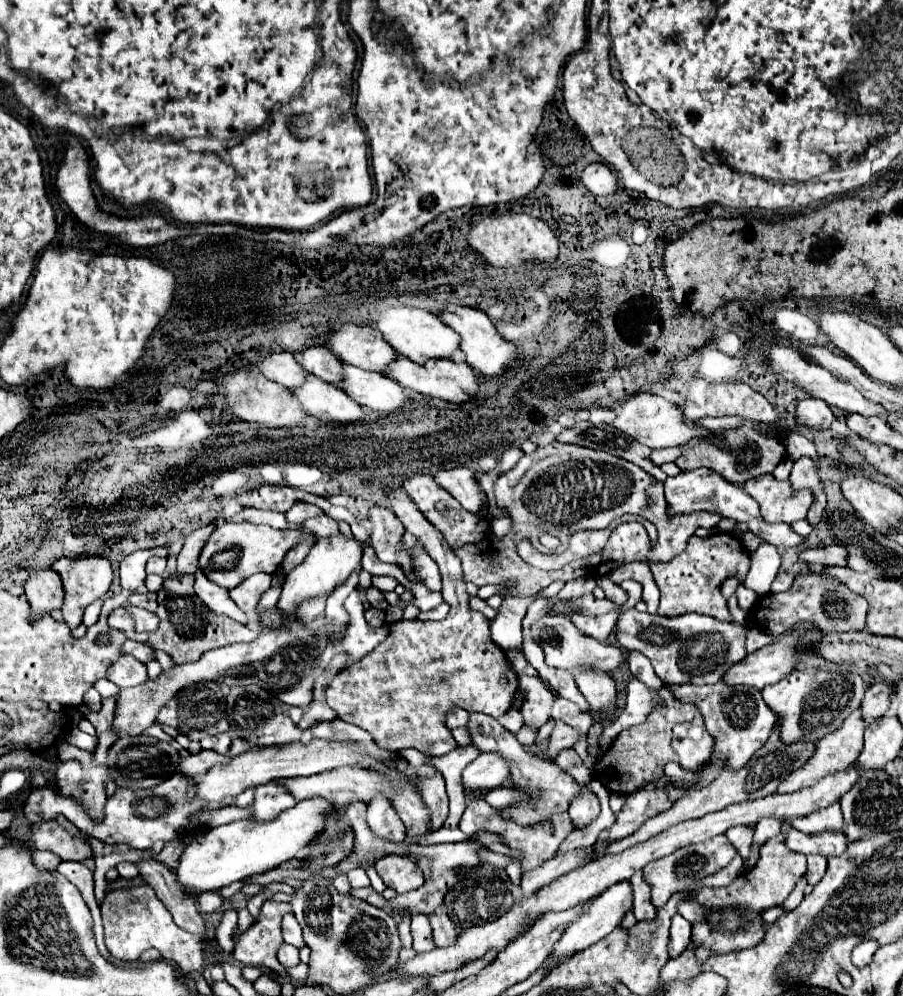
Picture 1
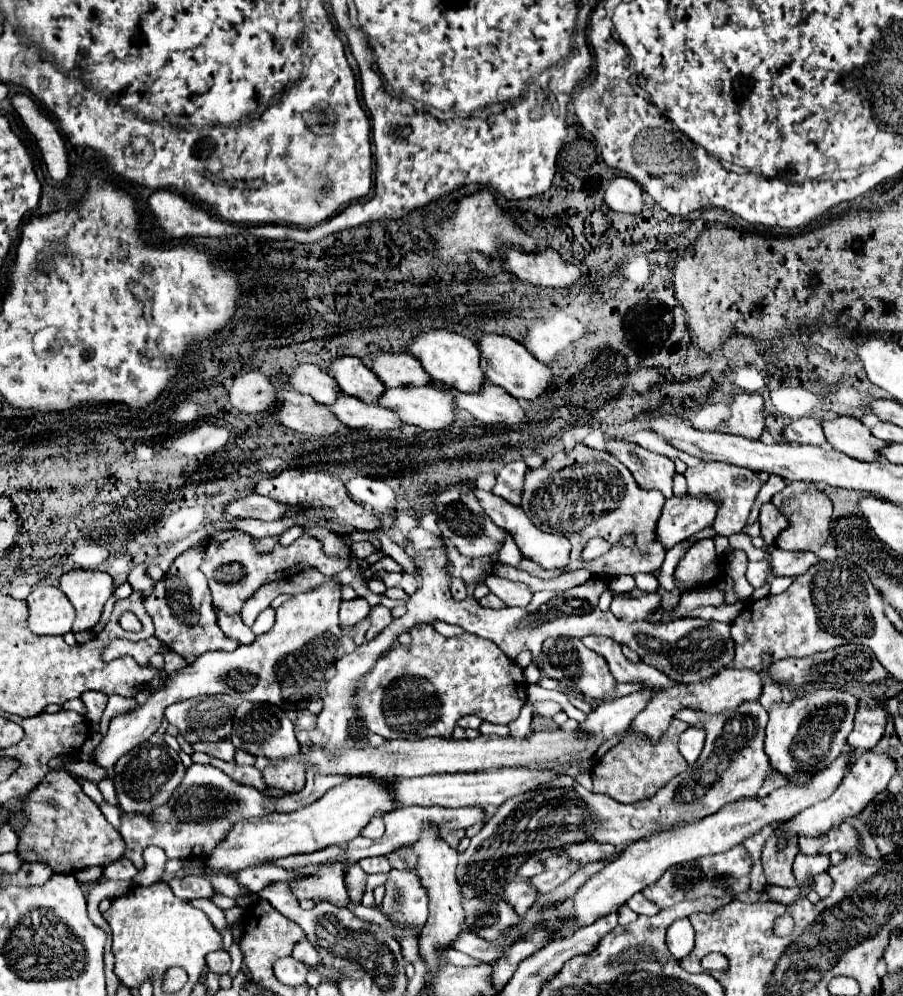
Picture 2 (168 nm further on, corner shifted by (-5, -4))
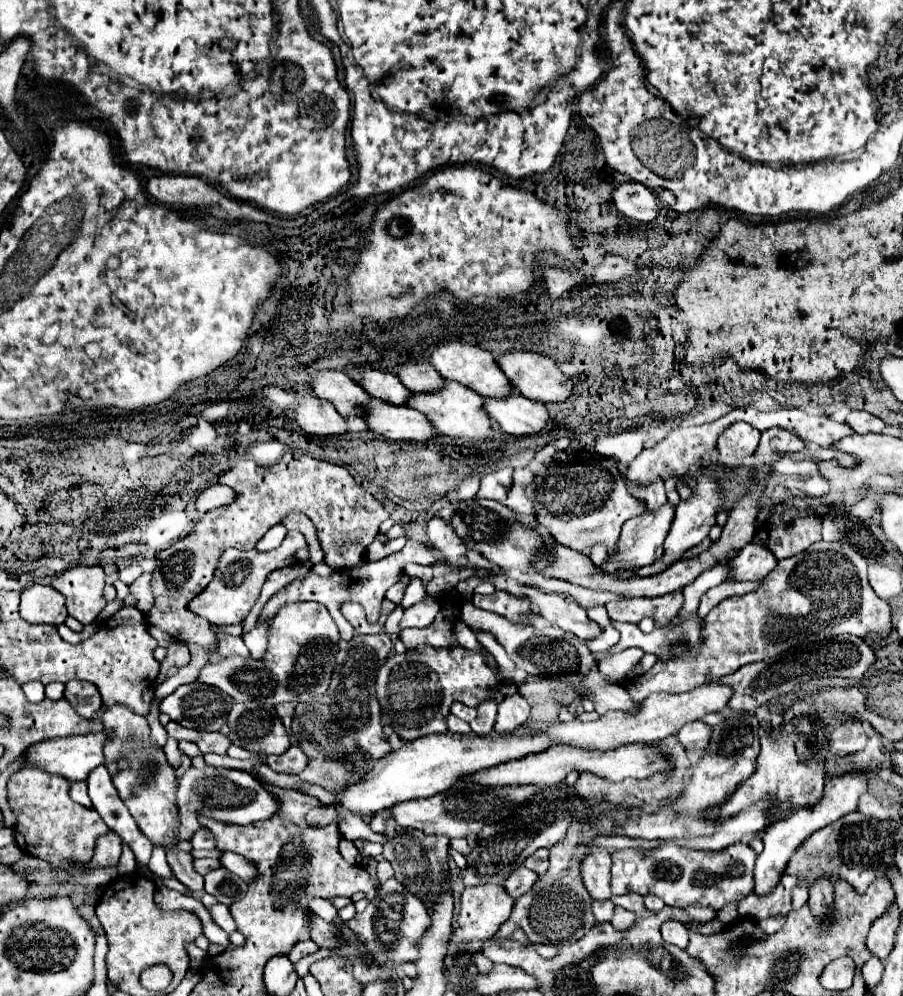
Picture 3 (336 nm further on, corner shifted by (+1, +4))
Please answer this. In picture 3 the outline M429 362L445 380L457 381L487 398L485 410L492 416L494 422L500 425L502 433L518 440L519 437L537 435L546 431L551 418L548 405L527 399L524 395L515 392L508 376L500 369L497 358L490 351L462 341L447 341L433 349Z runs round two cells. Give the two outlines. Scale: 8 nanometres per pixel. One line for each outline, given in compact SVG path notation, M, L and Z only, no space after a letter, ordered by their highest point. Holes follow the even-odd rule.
M462 341L440 343L433 349L429 362L445 380L457 381L484 398L506 399L514 392L508 376L498 366L497 358L479 346L468 345Z
M515 391L506 399L487 398L485 410L500 425L502 433L516 440L543 433L551 418L547 404L527 399Z

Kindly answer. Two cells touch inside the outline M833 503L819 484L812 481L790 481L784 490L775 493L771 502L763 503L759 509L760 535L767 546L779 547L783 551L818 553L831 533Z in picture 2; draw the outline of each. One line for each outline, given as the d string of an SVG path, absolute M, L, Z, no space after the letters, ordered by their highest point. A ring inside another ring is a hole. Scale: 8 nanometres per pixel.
M790 481L784 490L771 497L771 503L790 520L790 526L780 532L774 546L783 551L818 553L831 533L833 503L819 484L812 481Z
M771 502L763 503L759 509L760 535L767 546L775 544L780 532L790 526L790 520Z

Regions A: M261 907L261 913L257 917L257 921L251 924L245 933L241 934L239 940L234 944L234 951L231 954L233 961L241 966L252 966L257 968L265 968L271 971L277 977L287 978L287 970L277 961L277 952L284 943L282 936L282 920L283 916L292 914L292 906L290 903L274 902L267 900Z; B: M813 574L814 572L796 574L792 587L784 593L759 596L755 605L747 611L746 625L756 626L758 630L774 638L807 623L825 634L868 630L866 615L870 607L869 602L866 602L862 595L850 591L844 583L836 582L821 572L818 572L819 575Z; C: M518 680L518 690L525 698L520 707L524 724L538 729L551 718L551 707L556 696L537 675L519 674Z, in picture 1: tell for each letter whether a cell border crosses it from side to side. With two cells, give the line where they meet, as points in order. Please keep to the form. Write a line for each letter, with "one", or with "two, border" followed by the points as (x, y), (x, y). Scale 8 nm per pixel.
A: one
B: one
C: one

